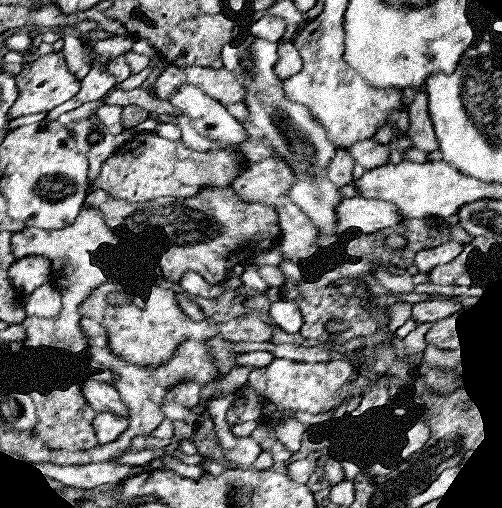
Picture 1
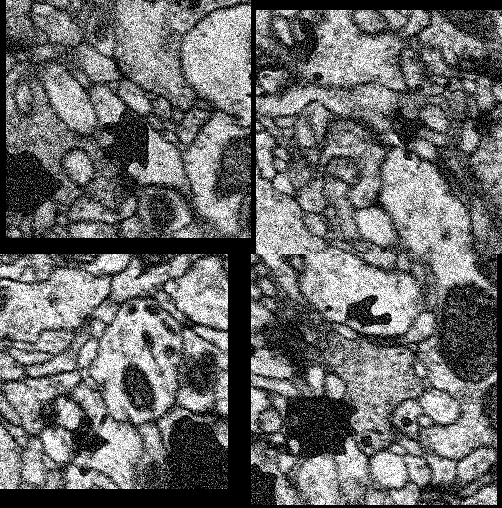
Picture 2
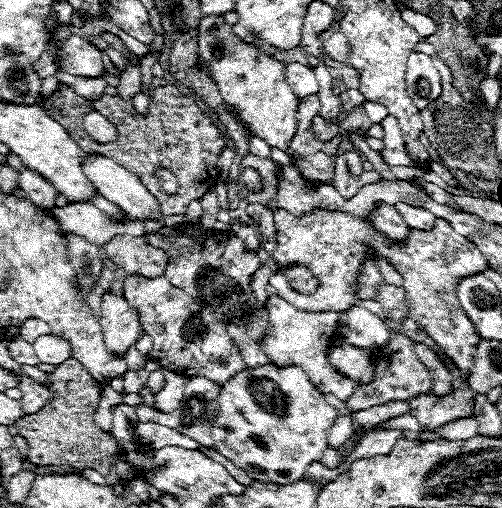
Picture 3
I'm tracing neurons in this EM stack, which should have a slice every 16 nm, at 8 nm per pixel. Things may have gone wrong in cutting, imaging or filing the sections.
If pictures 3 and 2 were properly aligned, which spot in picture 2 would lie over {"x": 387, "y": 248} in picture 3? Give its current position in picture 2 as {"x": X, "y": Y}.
{"x": 279, "y": 52}

